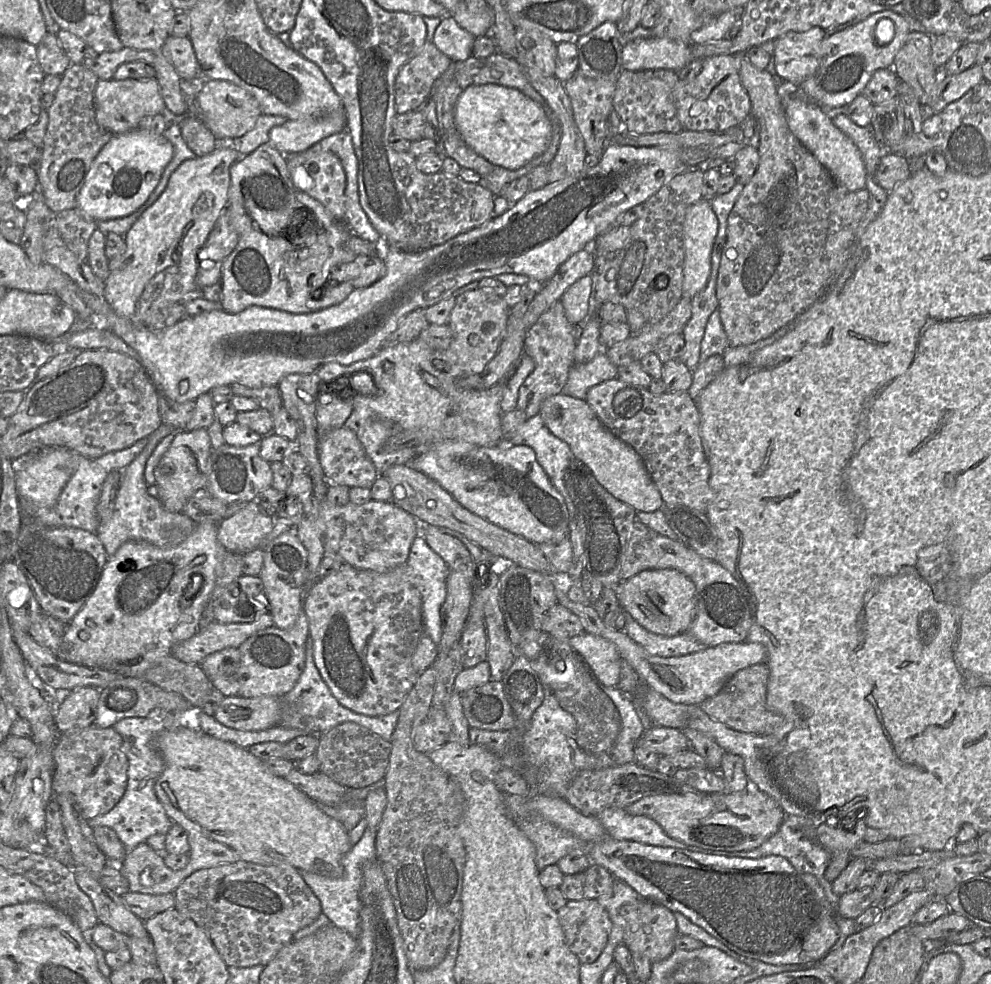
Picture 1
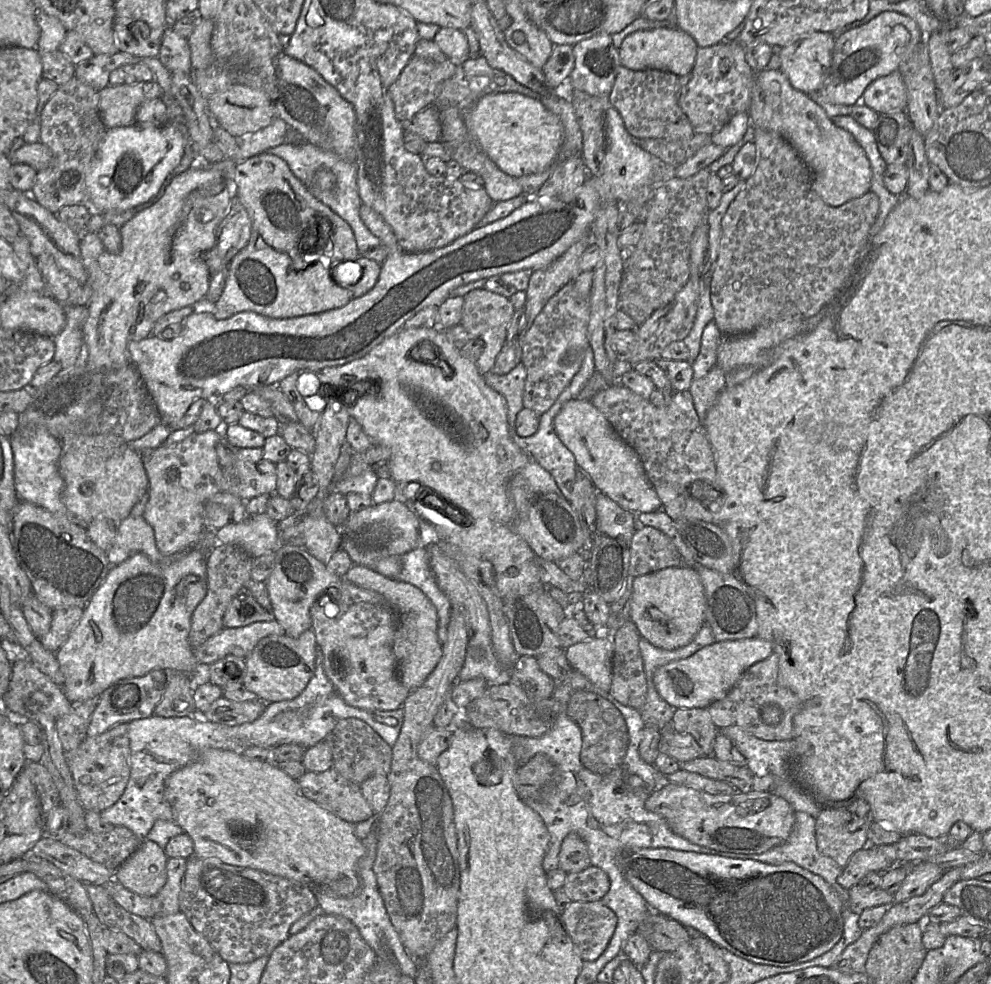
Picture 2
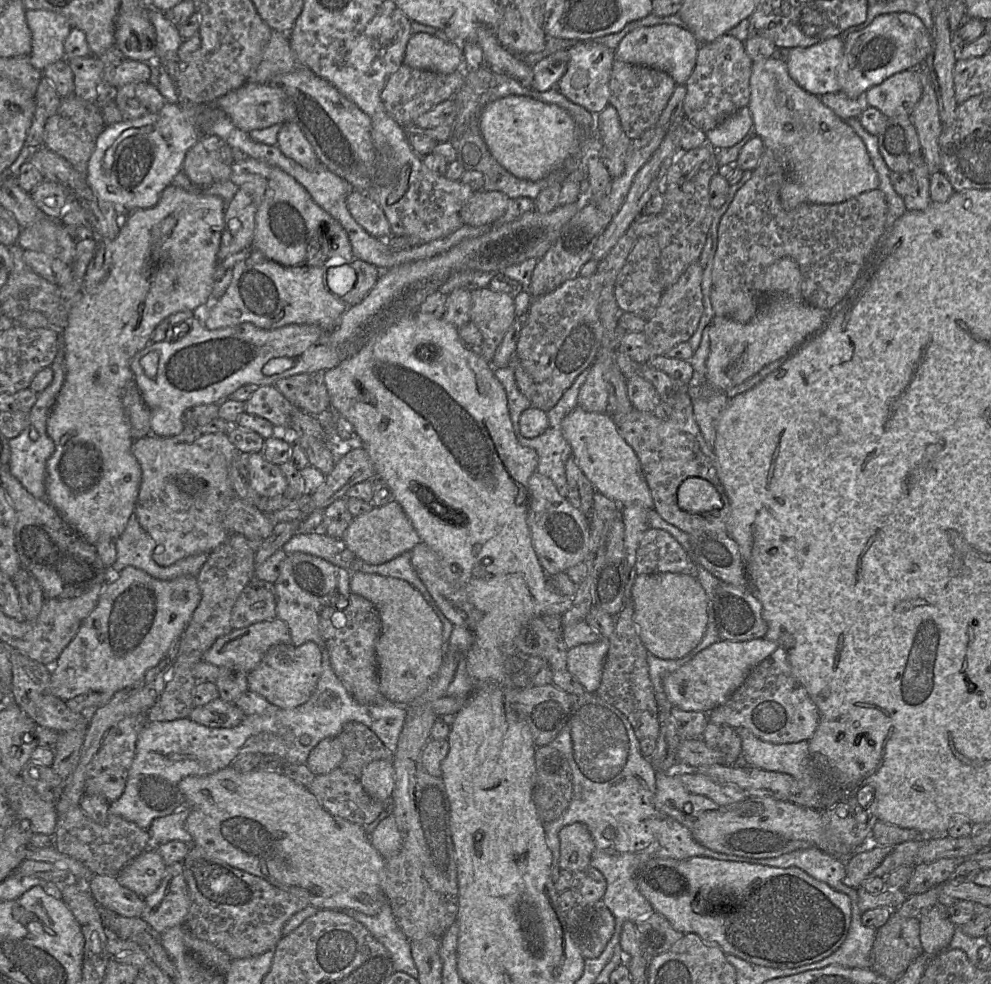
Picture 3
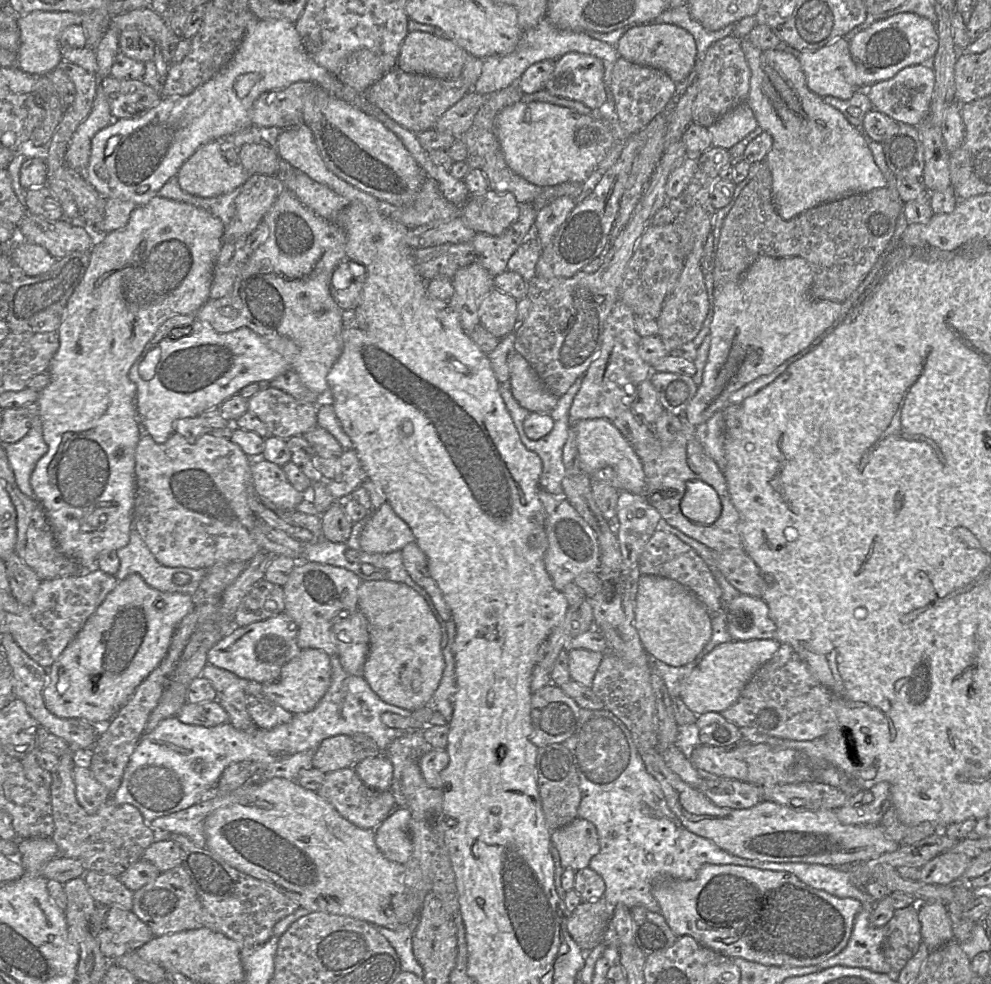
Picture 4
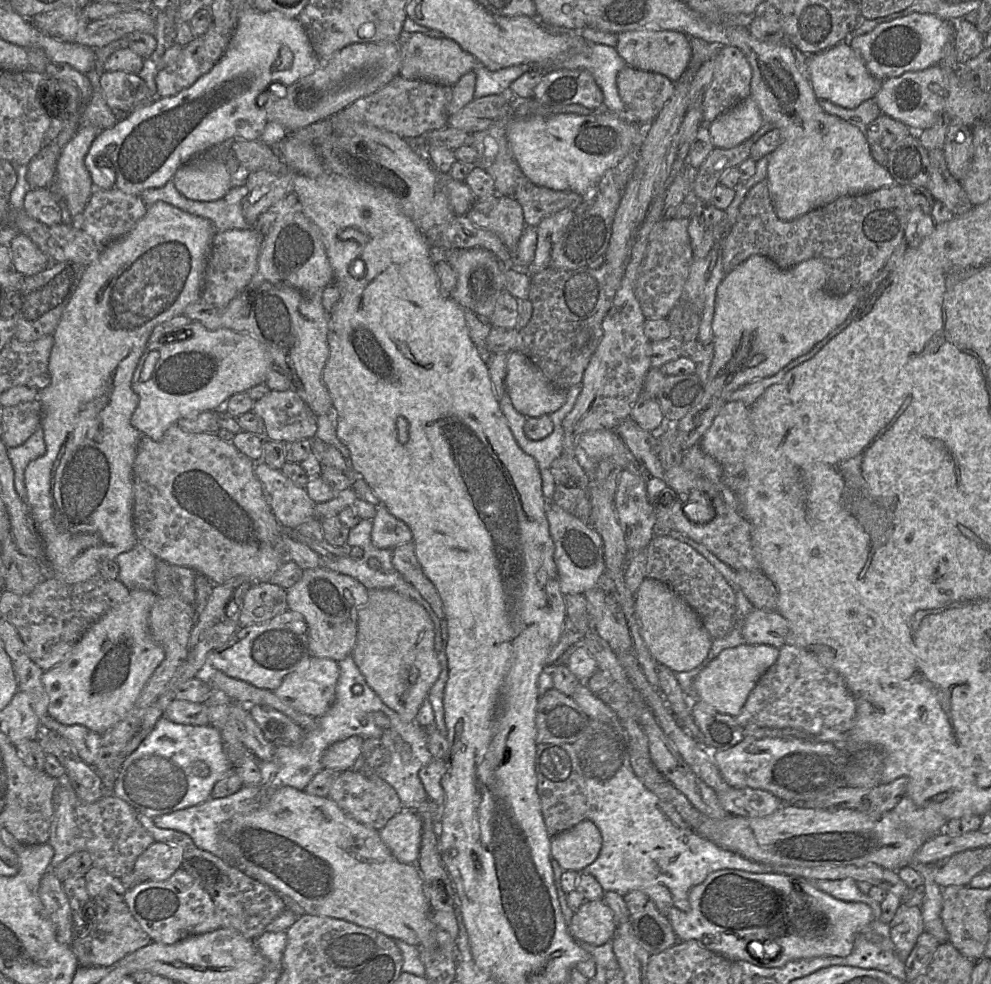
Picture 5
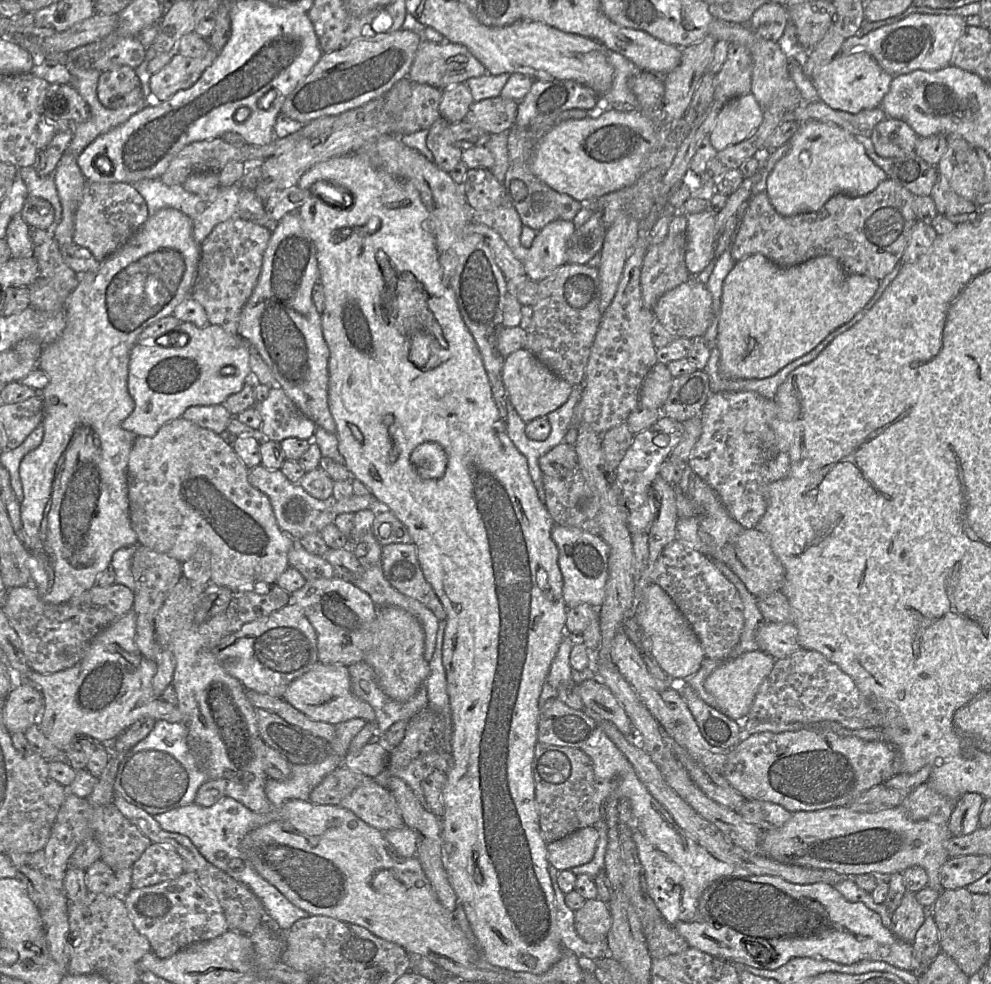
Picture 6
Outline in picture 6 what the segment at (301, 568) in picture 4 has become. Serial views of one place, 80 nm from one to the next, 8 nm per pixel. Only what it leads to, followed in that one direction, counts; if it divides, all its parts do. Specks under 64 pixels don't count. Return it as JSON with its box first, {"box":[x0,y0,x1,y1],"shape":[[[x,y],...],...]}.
{"box":[290,577,377,664],"shape":[[[339,577],[306,581],[299,590],[290,594],[290,602],[304,612],[317,635],[318,659],[322,664],[351,664],[361,662],[375,643],[377,609],[367,593]]]}

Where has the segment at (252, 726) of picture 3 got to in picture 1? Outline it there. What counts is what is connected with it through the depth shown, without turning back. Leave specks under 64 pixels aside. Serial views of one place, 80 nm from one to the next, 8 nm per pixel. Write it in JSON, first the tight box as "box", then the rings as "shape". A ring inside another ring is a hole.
{"box":[87,634,399,850],"shape":[[[309,634],[306,641],[305,666],[294,688],[280,697],[282,717],[277,726],[288,729],[299,729],[305,734],[321,736],[344,722],[357,723],[376,733],[384,740],[391,742],[397,726],[399,711],[385,716],[366,716],[358,714],[341,705],[322,679],[313,657],[313,641]],[[190,707],[179,714],[155,712],[149,717],[124,718],[113,725],[122,737],[123,751],[128,759],[127,787],[123,797],[113,809],[87,820],[92,828],[106,826],[113,829],[128,850],[146,842],[152,835],[166,835],[173,822],[155,793],[155,783],[165,768],[164,760],[155,747],[155,738],[164,730],[177,726],[200,730],[197,713],[198,708]]]}

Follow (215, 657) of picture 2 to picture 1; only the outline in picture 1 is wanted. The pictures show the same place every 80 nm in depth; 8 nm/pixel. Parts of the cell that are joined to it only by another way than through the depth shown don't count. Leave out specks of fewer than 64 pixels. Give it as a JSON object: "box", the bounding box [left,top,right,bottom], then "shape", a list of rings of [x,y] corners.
{"box":[172,614,273,664],"shape":[[[263,614],[249,623],[212,622],[194,636],[175,644],[172,655],[182,662],[200,664],[208,655],[224,648],[238,648],[257,631],[273,626],[272,617]]]}

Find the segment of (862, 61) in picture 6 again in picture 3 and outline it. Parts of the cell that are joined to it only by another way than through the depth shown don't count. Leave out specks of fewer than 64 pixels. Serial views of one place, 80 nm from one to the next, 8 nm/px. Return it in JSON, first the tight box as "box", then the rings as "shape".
{"box":[786,38,844,96],"shape":[[[828,38],[810,47],[789,49],[786,59],[791,78],[805,91],[816,96],[841,92],[839,73],[844,41]]]}

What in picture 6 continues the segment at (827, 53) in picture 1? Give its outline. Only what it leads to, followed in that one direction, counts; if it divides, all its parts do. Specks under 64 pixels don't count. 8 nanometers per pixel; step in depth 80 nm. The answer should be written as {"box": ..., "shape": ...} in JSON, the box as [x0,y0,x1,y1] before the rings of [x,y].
{"box":[860,14,967,76],"shape":[[[912,14],[861,35],[860,49],[867,51],[892,76],[916,70],[936,71],[951,64],[955,44],[967,26],[965,18],[957,15]]]}

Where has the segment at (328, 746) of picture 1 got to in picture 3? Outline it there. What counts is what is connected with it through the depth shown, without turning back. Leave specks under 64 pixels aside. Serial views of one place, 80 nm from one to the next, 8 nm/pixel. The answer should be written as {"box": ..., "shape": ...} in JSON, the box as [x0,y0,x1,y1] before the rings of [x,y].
{"box":[337,723,394,779],"shape":[[[346,723],[337,737],[343,748],[340,767],[358,779],[369,763],[393,760],[394,754],[371,729],[361,723]]]}

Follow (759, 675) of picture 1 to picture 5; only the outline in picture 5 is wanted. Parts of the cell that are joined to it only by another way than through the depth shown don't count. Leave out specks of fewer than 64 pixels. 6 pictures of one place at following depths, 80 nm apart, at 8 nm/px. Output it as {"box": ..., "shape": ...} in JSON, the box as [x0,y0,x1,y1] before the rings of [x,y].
{"box":[735,644,855,735],"shape":[[[784,644],[777,661],[760,677],[735,720],[742,727],[794,728],[818,735],[825,730],[848,733],[855,716],[855,699],[841,676],[824,667],[809,651]]]}

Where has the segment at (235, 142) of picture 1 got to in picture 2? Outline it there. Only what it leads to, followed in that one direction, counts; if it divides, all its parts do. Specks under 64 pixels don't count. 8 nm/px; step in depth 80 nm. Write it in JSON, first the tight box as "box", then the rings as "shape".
{"box":[235,118,287,161],"shape":[[[275,118],[268,126],[254,132],[235,137],[239,147],[239,161],[268,151],[286,142],[287,123]]]}

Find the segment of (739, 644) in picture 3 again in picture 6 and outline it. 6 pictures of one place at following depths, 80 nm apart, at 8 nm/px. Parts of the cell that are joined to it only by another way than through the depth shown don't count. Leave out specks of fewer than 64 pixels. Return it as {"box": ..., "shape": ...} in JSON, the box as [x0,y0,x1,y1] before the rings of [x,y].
{"box":[705,650,776,721],"shape":[[[762,650],[730,657],[720,663],[705,680],[705,690],[714,696],[718,709],[729,718],[744,721],[753,704],[757,691],[769,675],[776,660]]]}

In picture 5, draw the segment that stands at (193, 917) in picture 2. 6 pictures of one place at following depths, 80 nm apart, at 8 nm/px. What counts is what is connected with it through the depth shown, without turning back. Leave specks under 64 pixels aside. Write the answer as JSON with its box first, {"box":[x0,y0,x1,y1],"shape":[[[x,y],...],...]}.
{"box":[138,813,286,940],"shape":[[[138,813],[141,825],[156,842],[177,845],[182,850],[182,868],[210,895],[221,928],[234,930],[249,940],[255,940],[266,931],[266,927],[284,911],[286,900],[268,886],[241,872],[212,853],[199,849],[190,836],[172,829],[158,828],[153,819]]]}

